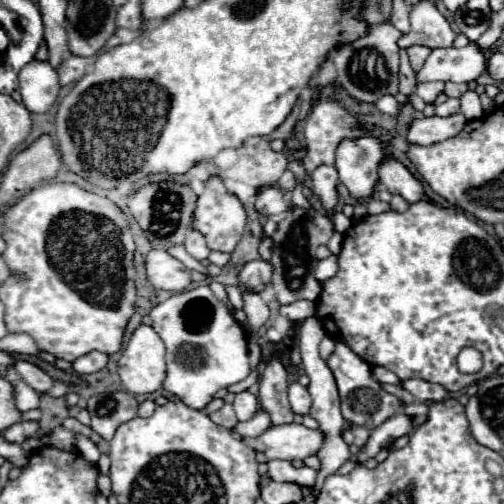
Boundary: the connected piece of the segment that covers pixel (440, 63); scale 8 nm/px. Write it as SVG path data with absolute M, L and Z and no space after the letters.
M474 42L464 48L436 48L416 76L418 82L474 82L486 72L486 62L486 52Z

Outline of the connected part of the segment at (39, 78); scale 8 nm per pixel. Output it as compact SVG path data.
M32 60L18 74L22 102L30 112L44 114L58 98L60 82L56 70L48 62Z

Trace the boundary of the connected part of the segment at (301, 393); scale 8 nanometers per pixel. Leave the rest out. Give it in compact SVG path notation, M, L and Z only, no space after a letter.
M298 382L290 384L290 388L288 388L288 400L290 400L290 406L292 406L294 414L300 414L300 416L310 414L312 398L310 398L308 390L304 386L300 386Z

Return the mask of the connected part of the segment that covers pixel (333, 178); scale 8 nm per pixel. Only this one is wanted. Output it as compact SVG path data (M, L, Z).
M322 164L310 176L312 176L312 184L314 184L312 192L322 200L324 208L328 212L332 212L334 206L336 206L336 202L338 202L338 194L336 194L338 172L336 172L336 168Z

